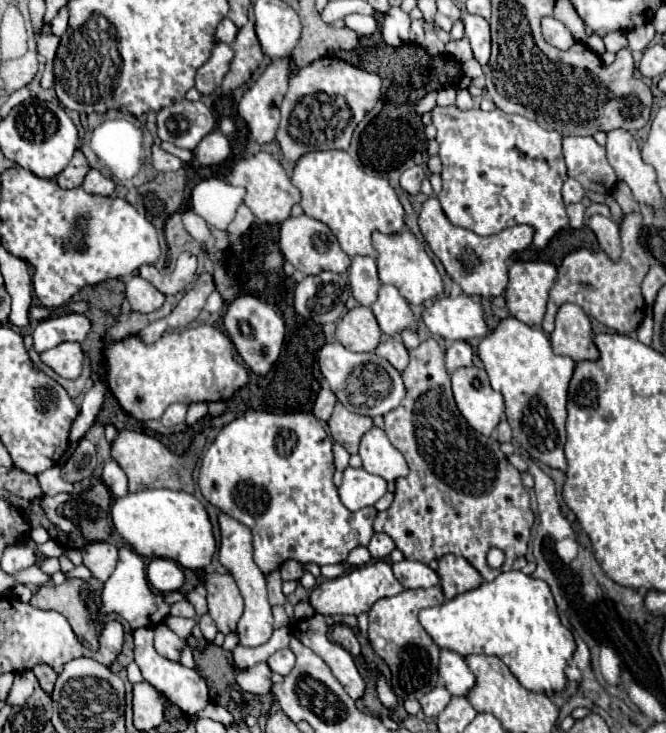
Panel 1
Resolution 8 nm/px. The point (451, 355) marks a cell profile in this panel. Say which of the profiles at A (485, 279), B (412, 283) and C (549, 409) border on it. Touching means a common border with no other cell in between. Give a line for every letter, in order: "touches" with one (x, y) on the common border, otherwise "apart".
A: apart
B: apart
C: touches (475, 353)

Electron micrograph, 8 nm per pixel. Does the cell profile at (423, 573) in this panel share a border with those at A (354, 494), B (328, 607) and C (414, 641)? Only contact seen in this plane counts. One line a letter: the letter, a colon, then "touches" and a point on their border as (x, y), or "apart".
A: apart
B: touches (396, 577)
C: touches (422, 587)

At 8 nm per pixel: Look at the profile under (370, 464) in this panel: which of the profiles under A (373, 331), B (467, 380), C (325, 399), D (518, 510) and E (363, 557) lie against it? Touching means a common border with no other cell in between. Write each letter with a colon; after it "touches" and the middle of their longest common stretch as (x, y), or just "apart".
A: apart
B: apart
C: apart
D: touches (398, 451)
E: apart

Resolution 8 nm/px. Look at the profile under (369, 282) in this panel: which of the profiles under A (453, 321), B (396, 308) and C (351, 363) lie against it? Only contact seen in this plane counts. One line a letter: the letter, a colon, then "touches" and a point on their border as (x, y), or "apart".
A: apart
B: touches (377, 295)
C: apart

